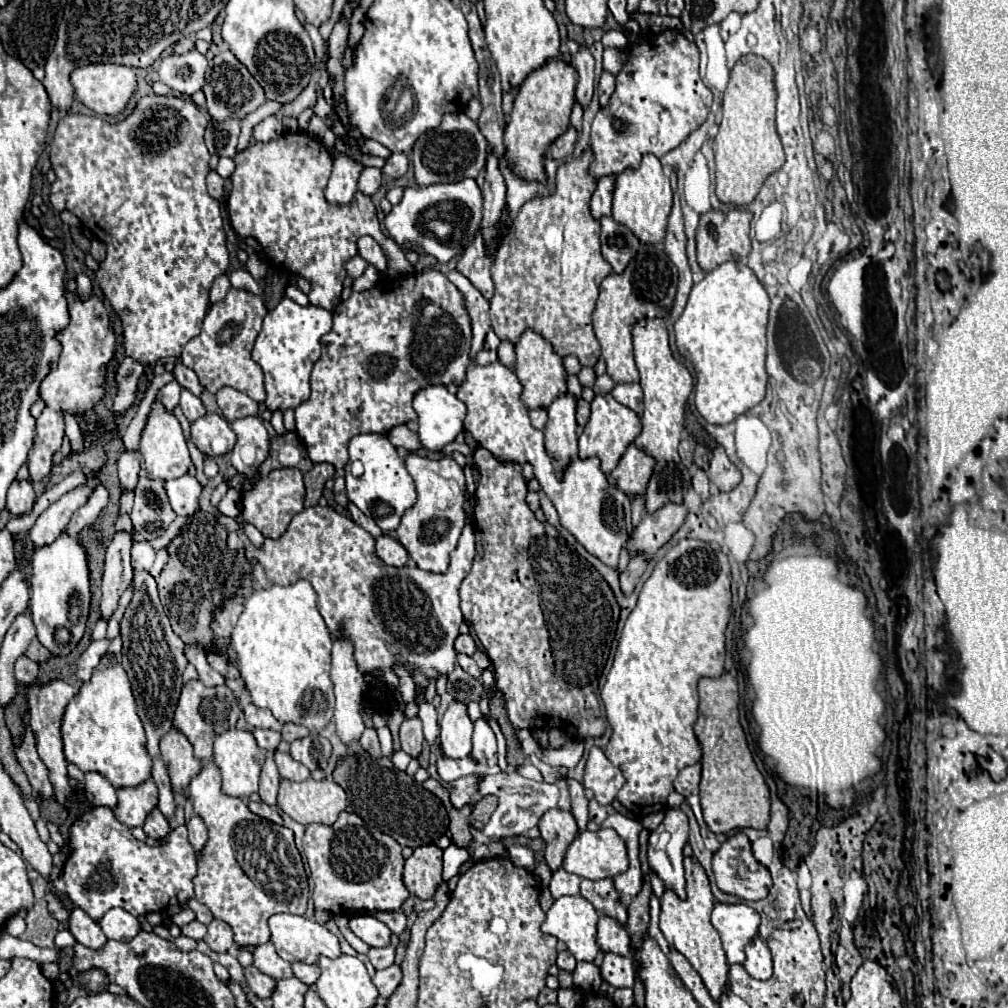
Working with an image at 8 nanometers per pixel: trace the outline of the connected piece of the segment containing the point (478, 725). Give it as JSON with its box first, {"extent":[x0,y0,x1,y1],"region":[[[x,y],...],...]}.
{"extent":[472,718,496,762],"region":[[[484,718],[474,722],[472,734],[472,756],[478,762],[486,762],[488,758],[496,756],[496,736]]]}

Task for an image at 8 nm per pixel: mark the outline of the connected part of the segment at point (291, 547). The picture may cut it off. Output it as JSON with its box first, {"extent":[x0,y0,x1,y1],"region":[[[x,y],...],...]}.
{"extent":[216,506,474,690],"region":[[[312,506],[304,508],[298,512],[292,522],[288,524],[286,532],[272,540],[266,538],[260,548],[256,548],[246,534],[240,528],[236,519],[225,516],[220,512],[216,513],[218,523],[228,531],[236,531],[242,542],[244,542],[244,552],[246,558],[252,560],[256,558],[268,580],[272,584],[288,586],[290,580],[300,580],[306,578],[314,586],[318,594],[318,610],[332,634],[332,638],[348,638],[354,648],[354,660],[358,664],[358,670],[362,674],[374,674],[380,672],[384,676],[384,682],[388,684],[390,690],[398,688],[398,676],[394,674],[392,666],[404,666],[410,674],[422,672],[424,676],[438,680],[440,676],[448,676],[454,666],[456,666],[456,650],[454,650],[454,640],[458,638],[458,628],[464,622],[464,616],[460,612],[460,584],[470,572],[472,558],[474,558],[474,528],[470,524],[464,526],[462,536],[458,540],[456,550],[450,554],[450,566],[444,574],[432,574],[426,570],[420,570],[418,566],[404,566],[404,568],[394,568],[388,564],[382,564],[382,560],[376,556],[374,550],[374,536],[368,534],[362,526],[354,524],[348,516],[338,514],[334,508],[326,506]]]}

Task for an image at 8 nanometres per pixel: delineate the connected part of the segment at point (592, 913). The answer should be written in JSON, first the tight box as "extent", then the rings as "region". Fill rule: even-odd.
{"extent":[542,896,598,962],"region":[[[562,896],[546,912],[542,932],[562,940],[578,962],[592,962],[598,954],[596,944],[598,912],[582,896]]]}

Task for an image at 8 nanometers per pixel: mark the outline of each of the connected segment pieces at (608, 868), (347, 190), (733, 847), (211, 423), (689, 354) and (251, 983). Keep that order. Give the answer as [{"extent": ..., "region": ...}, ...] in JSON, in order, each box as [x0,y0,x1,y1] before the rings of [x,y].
[{"extent":[562,830,628,878],"region":[[[584,830],[568,846],[562,868],[580,878],[614,878],[628,868],[626,846],[614,830]]]},{"extent":[326,154,362,206],"region":[[[340,154],[334,160],[332,176],[326,186],[326,200],[336,206],[352,204],[356,198],[356,180],[362,172],[362,164],[350,160],[346,154]]]},{"extent":[712,832,772,900],"region":[[[738,832],[734,834],[732,838],[728,838],[720,850],[714,854],[714,860],[712,860],[712,870],[714,870],[714,876],[716,876],[716,884],[722,892],[726,894],[734,894],[738,898],[744,898],[744,900],[762,900],[768,896],[768,890],[772,886],[772,876],[768,872],[766,866],[762,866],[754,854],[752,854],[752,848],[750,848],[750,840],[746,834]]]},{"extent":[190,414,236,456],"region":[[[206,414],[192,422],[190,440],[198,446],[202,454],[220,456],[234,448],[236,436],[230,424],[218,414]]]},{"extent":[674,262,770,424],"region":[[[726,262],[720,264],[716,270],[708,272],[706,278],[692,286],[688,304],[674,324],[676,330],[676,346],[696,372],[696,408],[700,416],[710,424],[730,424],[736,416],[748,412],[756,406],[766,392],[766,324],[768,324],[768,308],[770,298],[764,286],[758,282],[756,274],[740,262]]]},{"extent":[244,966,276,1000],"region":[[[254,966],[244,968],[244,976],[246,976],[248,988],[250,988],[260,1000],[272,996],[272,992],[274,992],[274,988],[276,988],[276,980],[274,980],[274,978],[262,974],[262,972],[260,972],[258,968],[254,968]]]}]

